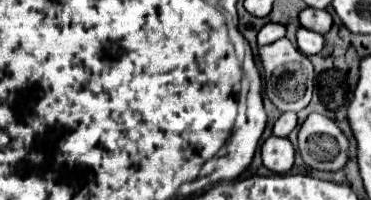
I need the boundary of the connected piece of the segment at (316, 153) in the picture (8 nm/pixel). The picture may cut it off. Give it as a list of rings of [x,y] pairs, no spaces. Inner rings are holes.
[[[311,113],[297,135],[297,151],[303,161],[321,171],[335,171],[347,163],[347,137],[325,115]]]

